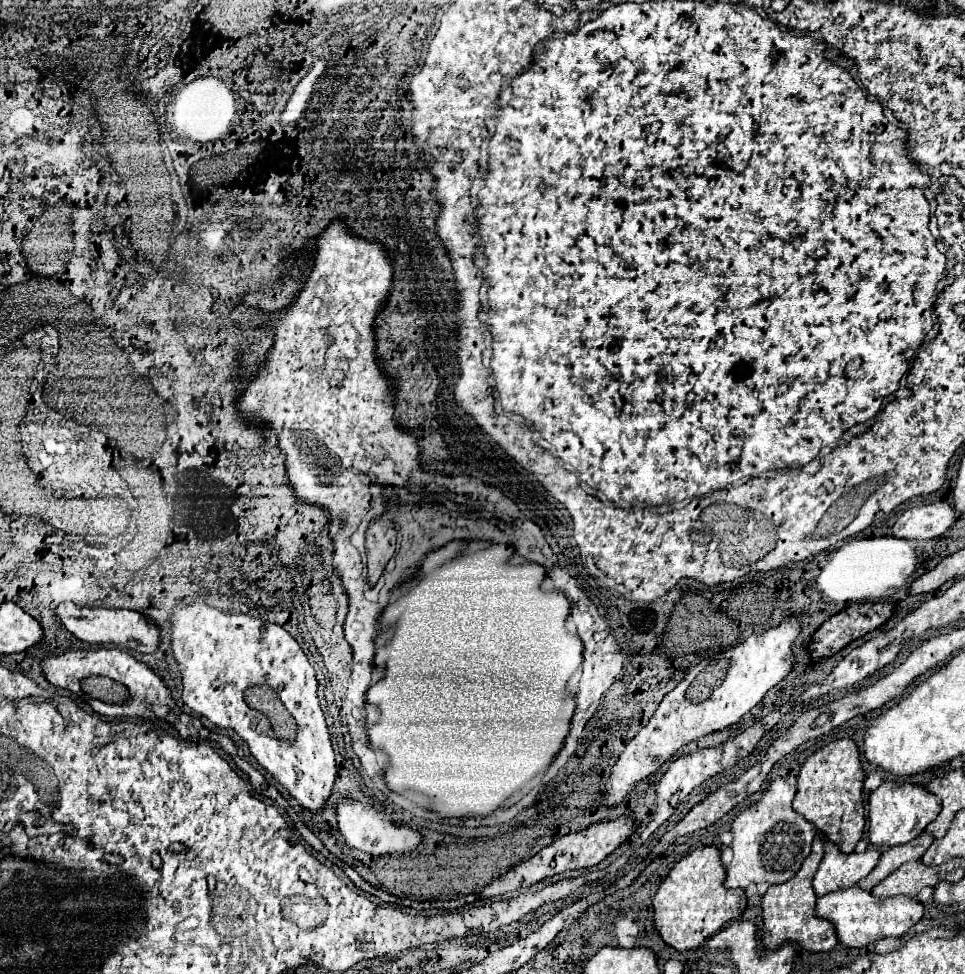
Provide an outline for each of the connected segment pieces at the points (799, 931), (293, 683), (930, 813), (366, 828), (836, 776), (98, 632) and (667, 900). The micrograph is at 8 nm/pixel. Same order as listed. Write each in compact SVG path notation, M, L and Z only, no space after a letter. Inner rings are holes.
M816 834L814 844L812 844L812 852L804 860L804 864L796 872L796 876L790 878L786 884L770 886L766 890L766 894L762 896L762 920L764 920L764 924L762 924L762 932L760 932L760 946L764 950L776 950L786 940L796 942L800 946L800 950L804 950L804 952L828 952L838 944L838 940L834 938L832 924L826 920L818 920L814 916L816 896L812 890L812 878L818 870L822 856L824 856L824 850L822 850L824 842L826 842L824 836Z
M180 602L168 620L172 624L170 648L182 674L182 702L212 724L232 728L250 746L250 754L262 768L288 788L298 804L312 812L320 810L332 792L338 768L316 696L318 680L298 642L278 624L246 614L224 614L204 602ZM244 690L246 702L242 700ZM274 732L280 738L294 736L294 740L278 740Z
M884 782L880 788L870 792L868 798L868 834L870 844L886 850L900 844L906 844L914 840L940 812L940 804L936 796L930 796L924 786L916 784L896 784L896 782Z
M344 798L336 804L336 816L338 816L338 830L344 836L346 844L352 848L358 848L368 854L390 854L390 852L408 852L414 850L422 836L406 826L396 826L382 814L378 814L370 804L362 804L352 798Z
M834 740L828 746L814 752L802 766L796 784L796 798L792 808L810 820L826 840L834 842L840 852L854 852L856 844L864 834L864 802L862 802L864 772L860 764L858 746L848 740Z
M62 602L58 604L54 612L56 624L66 628L72 636L78 640L84 640L88 644L116 644L118 648L126 650L136 650L136 652L156 652L158 648L158 628L138 612L132 610L114 610L114 608L88 608L88 606L76 606L72 602Z
M704 846L682 858L660 884L652 900L654 926L670 948L678 952L692 950L712 934L720 932L730 920L740 918L740 914L746 910L746 894L742 890L726 890L724 872L720 850L716 846Z

